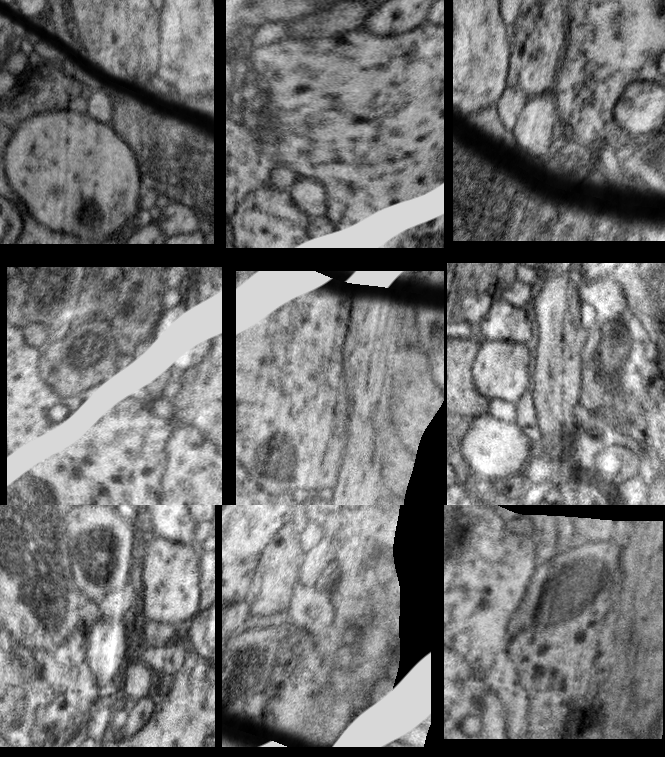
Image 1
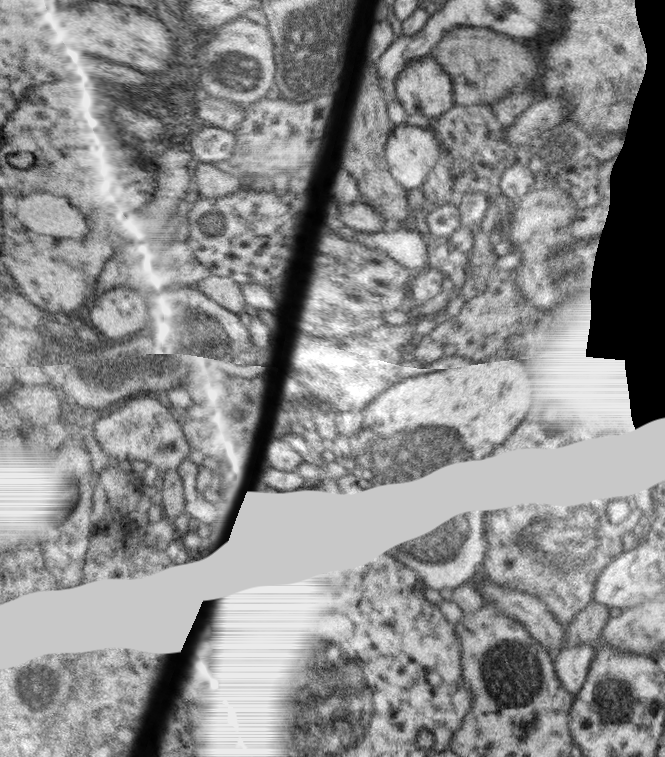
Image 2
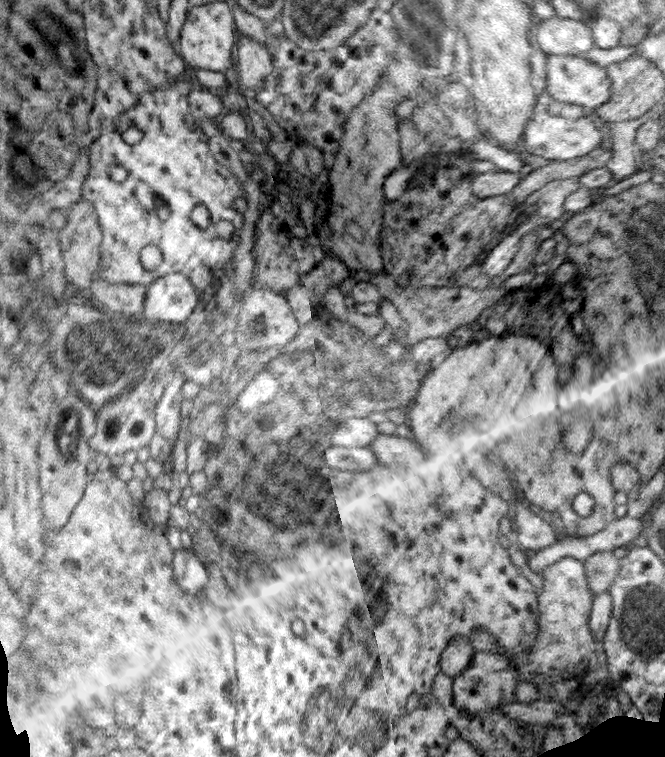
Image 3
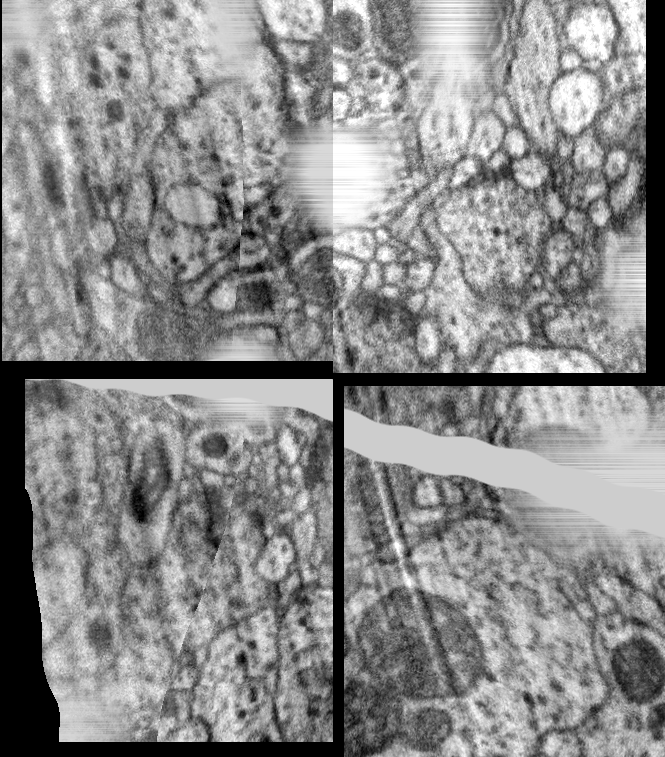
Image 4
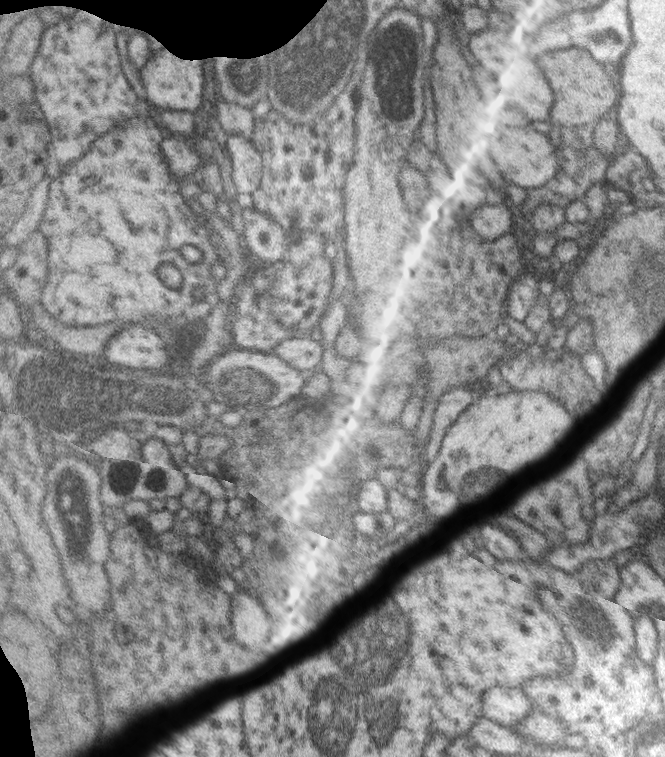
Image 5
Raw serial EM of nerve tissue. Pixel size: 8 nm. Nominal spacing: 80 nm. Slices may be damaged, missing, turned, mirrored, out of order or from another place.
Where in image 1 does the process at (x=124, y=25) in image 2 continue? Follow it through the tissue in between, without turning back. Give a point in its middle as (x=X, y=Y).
(x=170, y=591)

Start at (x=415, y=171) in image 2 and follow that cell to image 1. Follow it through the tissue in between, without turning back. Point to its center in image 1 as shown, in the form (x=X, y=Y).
(x=492, y=449)

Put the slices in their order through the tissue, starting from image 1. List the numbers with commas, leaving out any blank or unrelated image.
1, 3, 5, 4, 2

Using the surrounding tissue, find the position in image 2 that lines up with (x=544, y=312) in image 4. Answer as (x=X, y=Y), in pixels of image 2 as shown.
(x=407, y=343)

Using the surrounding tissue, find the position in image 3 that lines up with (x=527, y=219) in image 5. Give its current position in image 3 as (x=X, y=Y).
(x=534, y=183)

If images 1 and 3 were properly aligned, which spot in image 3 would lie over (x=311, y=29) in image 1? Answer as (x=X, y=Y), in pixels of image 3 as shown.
(x=483, y=469)

